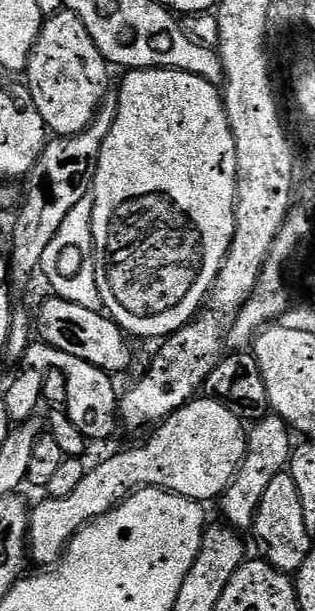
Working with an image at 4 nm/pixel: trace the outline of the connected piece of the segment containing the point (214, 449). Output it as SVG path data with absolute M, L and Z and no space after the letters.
M203 395L198 399L182 405L175 413L169 414L166 419L159 422L155 433L148 439L147 445L139 445L136 449L123 449L104 461L99 461L88 468L81 483L65 499L47 497L43 499L36 509L30 510L27 518L27 547L32 562L36 561L39 567L50 567L62 557L64 549L77 534L91 521L96 521L101 515L105 515L110 509L115 509L127 497L137 489L165 489L169 493L176 493L187 497L191 501L208 503L214 499L222 498L223 492L229 487L229 483L237 475L239 465L243 462L243 456L247 450L248 430L245 422L229 407L221 407L221 403L212 401L210 397Z

